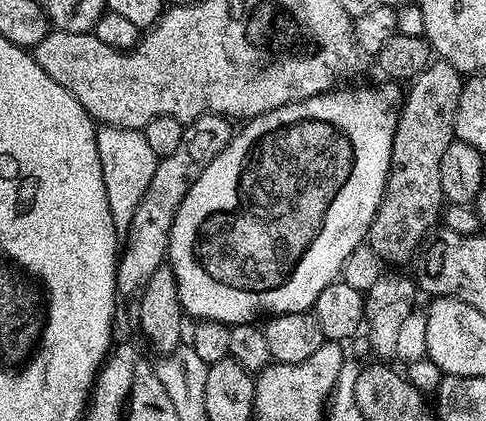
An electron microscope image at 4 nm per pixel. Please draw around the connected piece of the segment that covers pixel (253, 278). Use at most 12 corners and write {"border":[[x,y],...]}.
{"border":[[403,88],[258,115],[188,189],[183,312],[309,311],[363,246]]}

